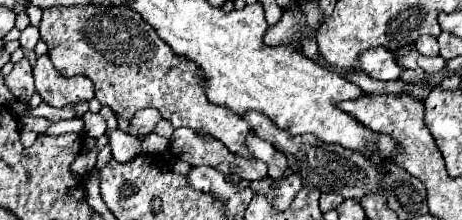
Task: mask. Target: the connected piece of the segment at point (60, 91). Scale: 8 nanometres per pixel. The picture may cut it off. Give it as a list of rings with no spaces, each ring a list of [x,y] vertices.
[[[49,55],[37,57],[33,65],[33,77],[37,93],[43,97],[45,103],[53,107],[65,107],[71,103],[91,101],[93,95],[93,83],[87,77],[63,77],[55,73],[55,67],[51,65]]]

